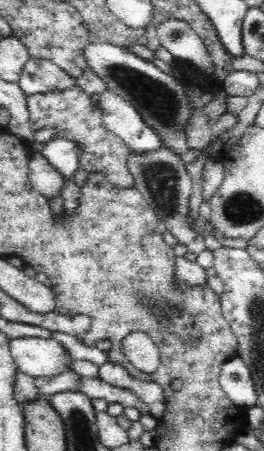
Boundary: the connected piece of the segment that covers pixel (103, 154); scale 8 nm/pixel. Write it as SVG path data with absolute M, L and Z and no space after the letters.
M79 85L63 90L49 90L45 94L26 96L25 104L30 114L30 125L33 132L45 127L51 127L55 134L51 139L69 140L79 147L79 166L87 173L100 172L109 182L119 188L134 186L134 178L128 167L130 154L127 145L121 138L103 127L101 120L102 110L97 101Z

